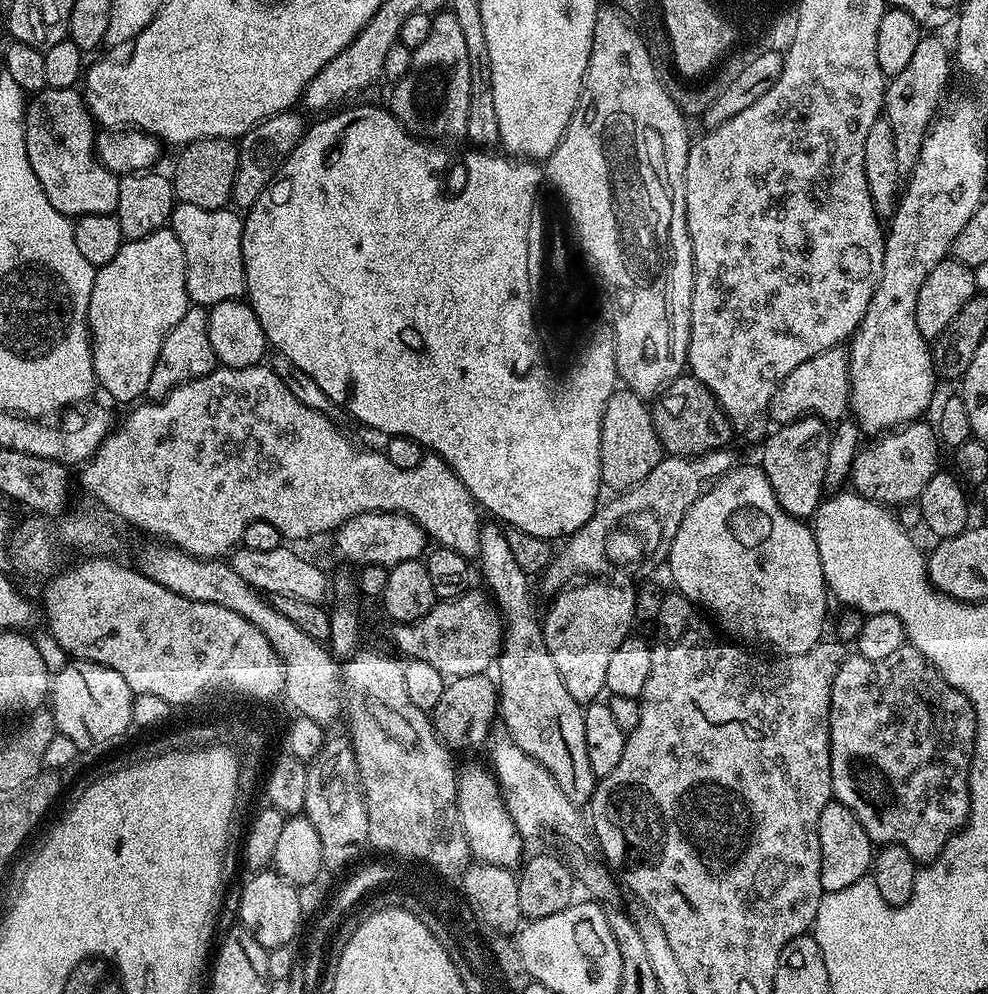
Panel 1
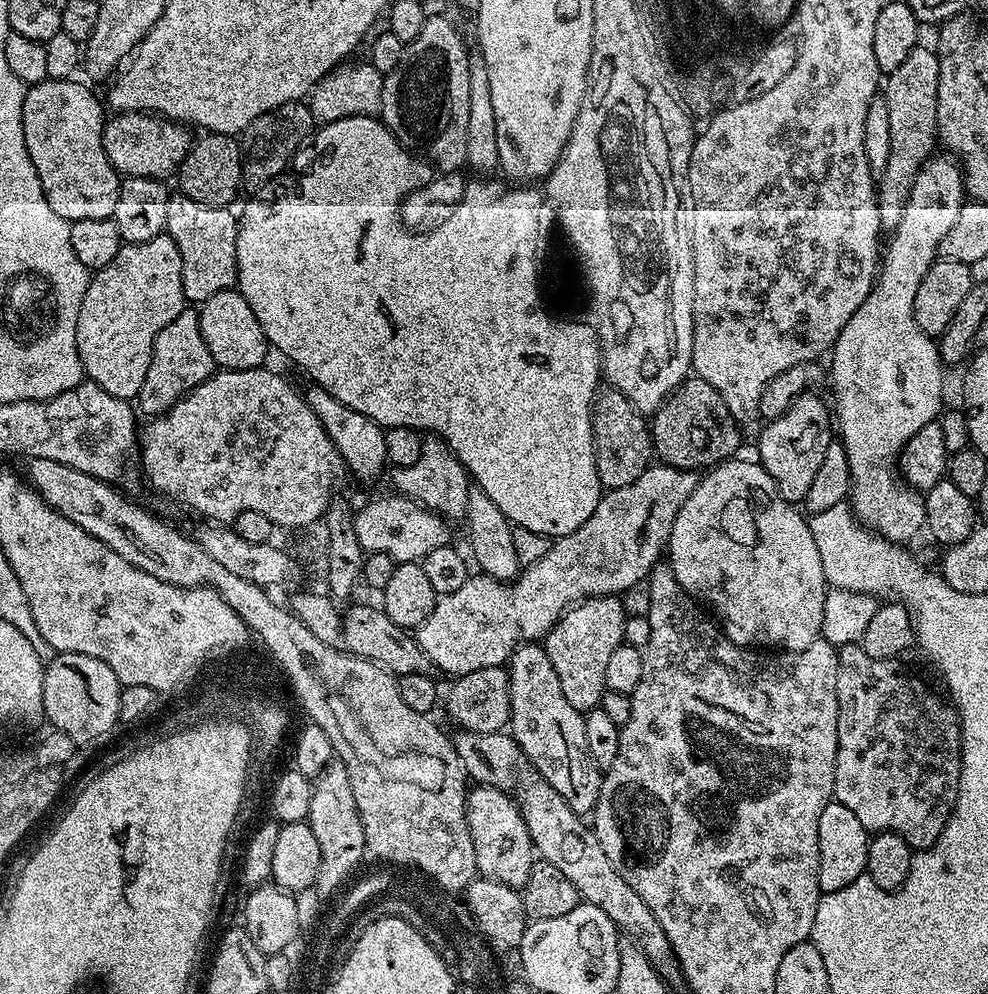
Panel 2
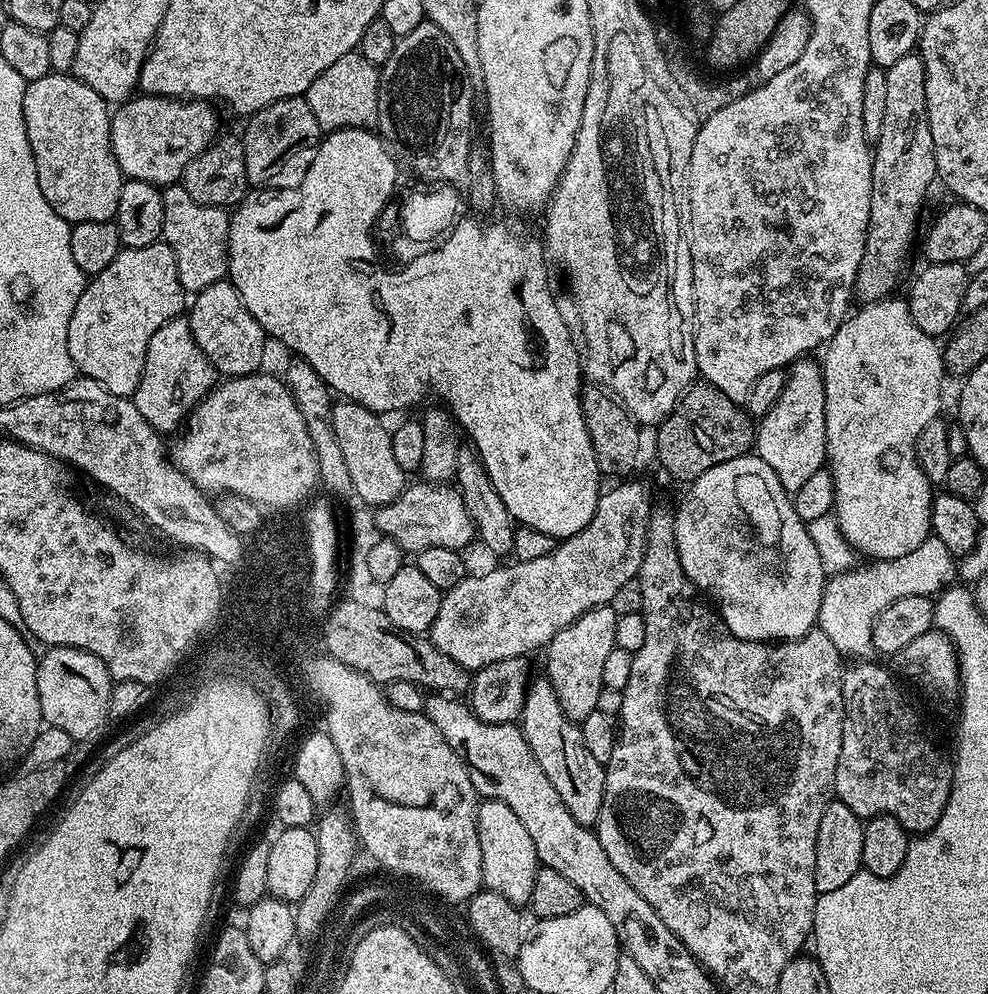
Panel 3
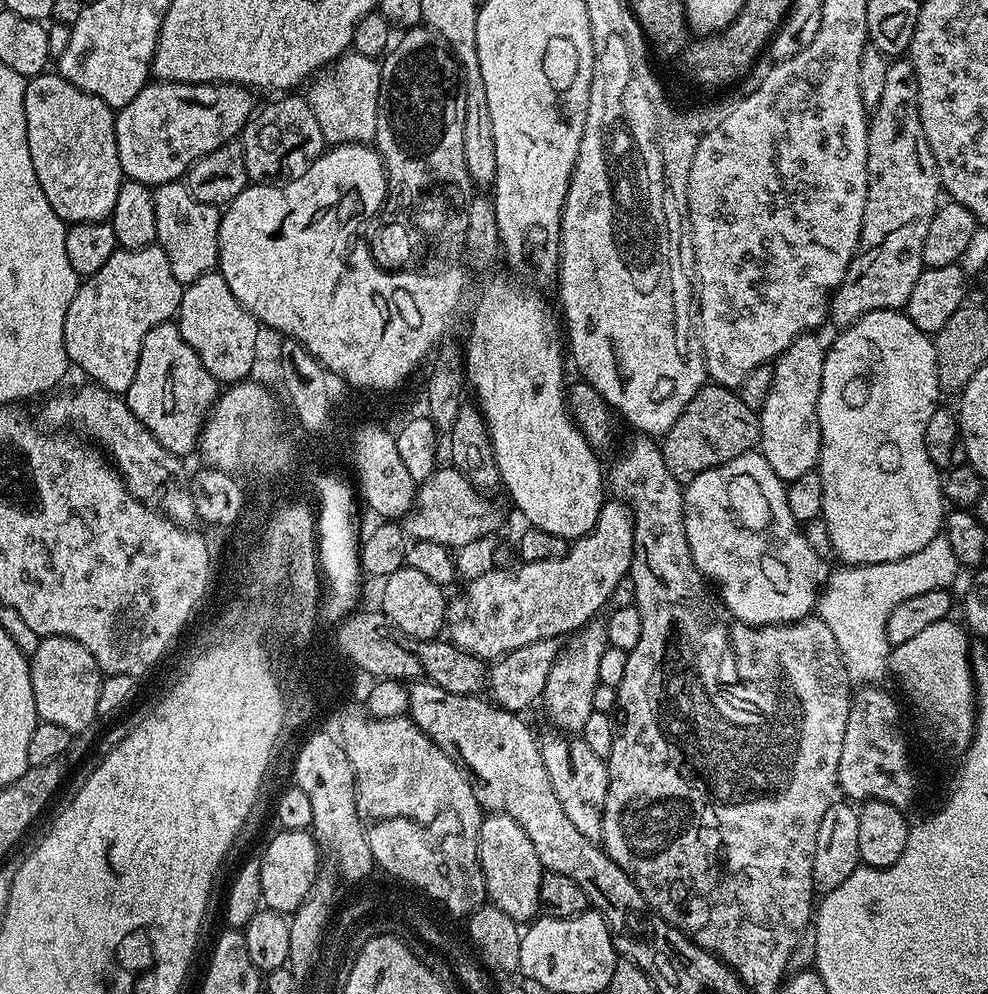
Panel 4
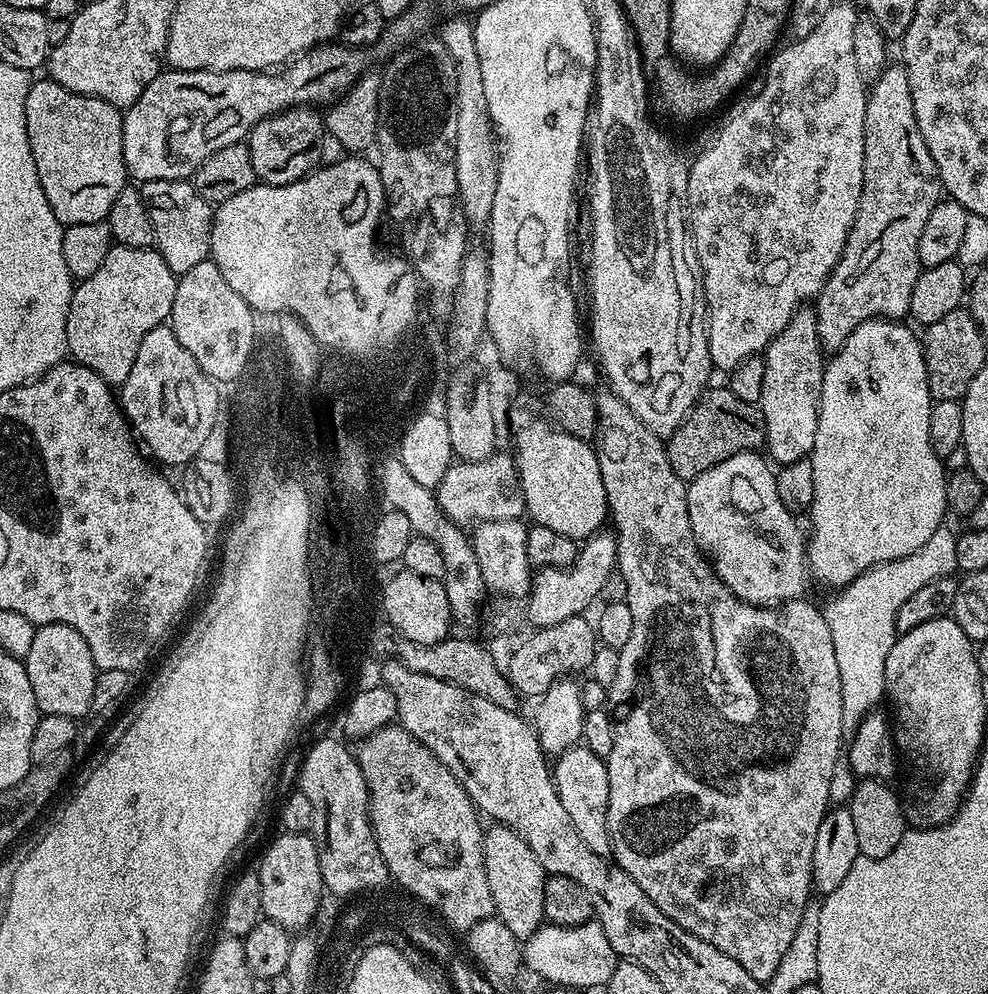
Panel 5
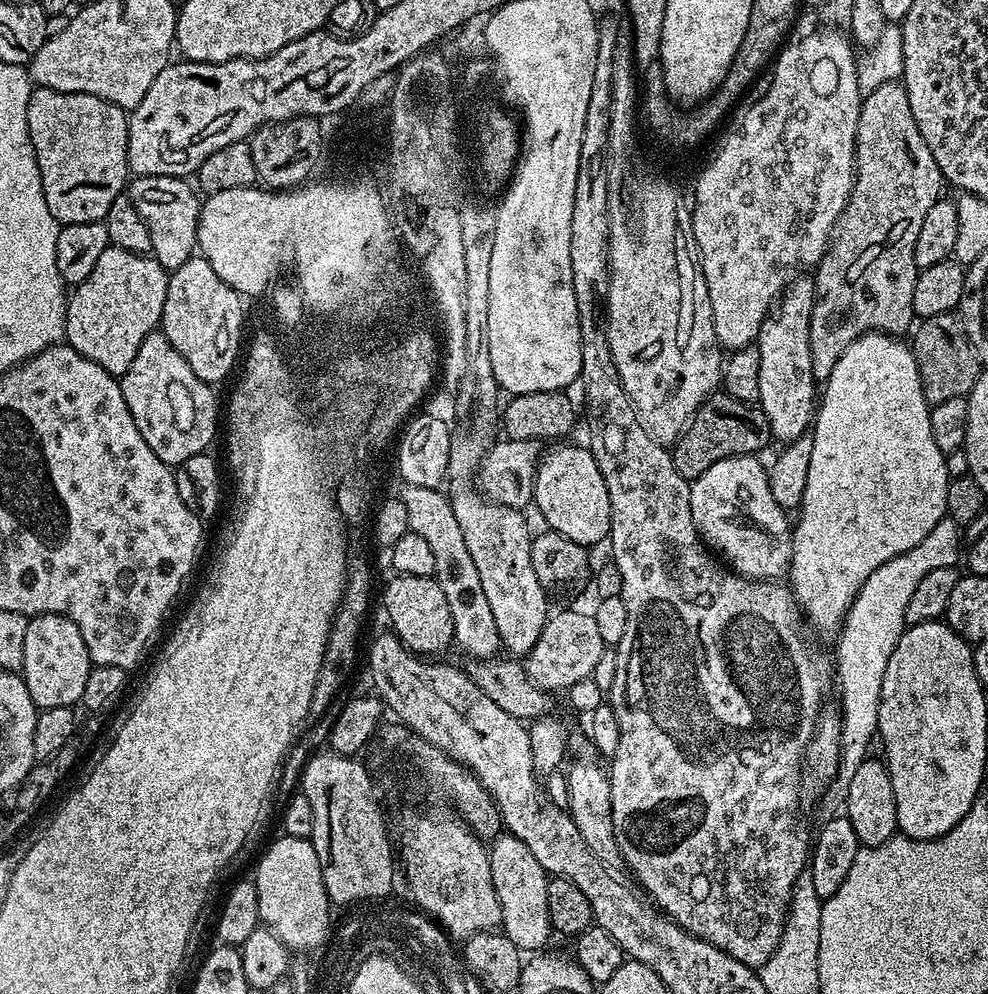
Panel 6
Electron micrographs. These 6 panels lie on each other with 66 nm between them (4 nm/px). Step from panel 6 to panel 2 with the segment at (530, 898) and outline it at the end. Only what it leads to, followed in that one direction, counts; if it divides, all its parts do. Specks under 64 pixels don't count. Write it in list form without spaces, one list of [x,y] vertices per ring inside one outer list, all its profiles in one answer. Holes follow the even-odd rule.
[[[488,784],[473,787],[466,802],[466,822],[470,830],[470,842],[474,842],[477,873],[494,882],[523,890],[526,878],[530,878],[534,849],[530,830],[526,830],[526,822],[515,799],[509,793]]]

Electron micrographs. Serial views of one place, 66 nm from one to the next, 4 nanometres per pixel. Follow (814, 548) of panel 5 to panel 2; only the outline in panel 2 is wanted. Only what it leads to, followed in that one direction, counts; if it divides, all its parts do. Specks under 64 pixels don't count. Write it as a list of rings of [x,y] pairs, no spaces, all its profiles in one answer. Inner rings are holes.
[[[933,155],[914,178],[914,186],[904,204],[902,218],[898,226],[891,229],[892,241],[889,244],[887,241],[883,249],[878,279],[866,302],[862,302],[862,306],[854,310],[850,322],[842,326],[836,343],[830,349],[830,380],[832,376],[832,392],[836,395],[834,424],[838,429],[839,443],[846,450],[852,475],[852,510],[864,527],[871,528],[877,536],[885,536],[891,544],[901,546],[907,545],[907,540],[914,539],[922,532],[925,522],[923,495],[910,487],[897,471],[900,453],[904,451],[906,442],[910,442],[910,438],[918,434],[918,430],[922,430],[922,426],[933,423],[941,415],[940,399],[944,396],[946,371],[945,365],[941,363],[937,341],[927,336],[918,326],[918,322],[914,322],[914,297],[918,295],[922,278],[926,278],[926,270],[930,270],[930,266],[938,258],[942,238],[948,233],[950,226],[954,226],[958,212],[966,202],[963,171],[955,159],[944,156]]]

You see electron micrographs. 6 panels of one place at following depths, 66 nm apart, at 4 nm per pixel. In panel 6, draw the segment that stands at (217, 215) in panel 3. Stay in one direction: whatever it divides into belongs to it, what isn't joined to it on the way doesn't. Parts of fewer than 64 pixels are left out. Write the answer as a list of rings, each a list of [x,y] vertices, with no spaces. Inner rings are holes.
[[[136,176],[126,188],[126,195],[134,202],[138,214],[142,214],[146,230],[150,230],[150,254],[169,274],[178,270],[198,248],[196,235],[202,200],[188,183],[187,179],[178,176]]]

